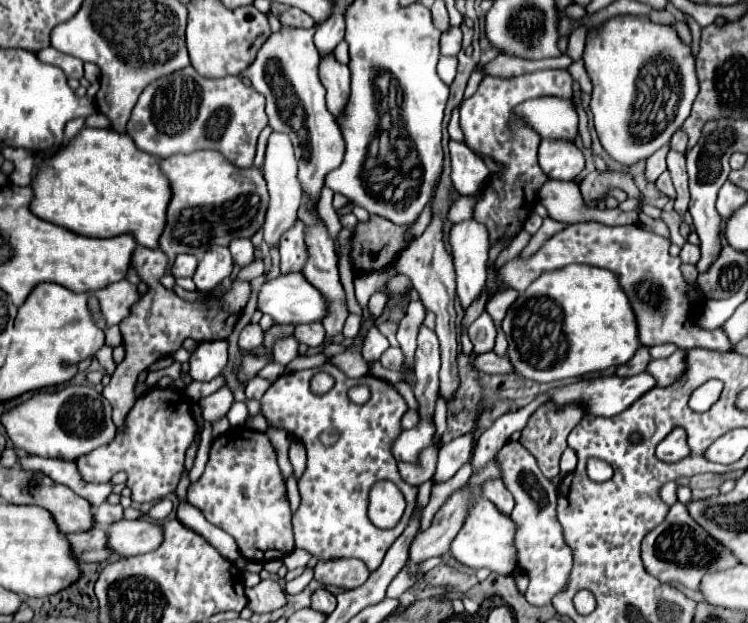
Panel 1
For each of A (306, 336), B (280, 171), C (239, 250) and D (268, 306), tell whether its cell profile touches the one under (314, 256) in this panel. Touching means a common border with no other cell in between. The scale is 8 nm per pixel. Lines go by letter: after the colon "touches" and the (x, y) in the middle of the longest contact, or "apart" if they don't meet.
A: touches (323, 328)
B: touches (299, 206)
C: apart
D: touches (320, 292)

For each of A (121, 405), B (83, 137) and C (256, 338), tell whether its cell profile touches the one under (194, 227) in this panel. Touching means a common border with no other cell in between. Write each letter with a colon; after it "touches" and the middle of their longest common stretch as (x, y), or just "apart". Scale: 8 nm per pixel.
A: touches (165, 255)
B: touches (167, 204)
C: apart

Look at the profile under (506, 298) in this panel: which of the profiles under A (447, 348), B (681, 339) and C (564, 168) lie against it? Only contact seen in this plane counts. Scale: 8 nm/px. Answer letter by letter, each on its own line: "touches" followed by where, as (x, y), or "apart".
A: apart
B: touches (513, 288)
C: apart

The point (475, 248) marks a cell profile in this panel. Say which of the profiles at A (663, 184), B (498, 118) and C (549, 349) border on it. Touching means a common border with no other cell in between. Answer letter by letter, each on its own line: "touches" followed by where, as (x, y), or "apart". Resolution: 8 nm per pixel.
A: apart
B: touches (485, 227)
C: apart

